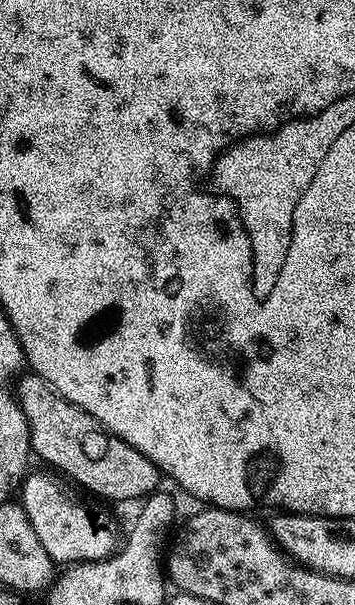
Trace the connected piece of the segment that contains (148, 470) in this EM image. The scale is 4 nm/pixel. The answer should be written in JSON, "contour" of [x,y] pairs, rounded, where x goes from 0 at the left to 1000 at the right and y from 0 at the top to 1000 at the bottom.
{"contour":[[[65,617],[45,631],[45,656],[51,673],[79,698],[85,740],[99,759],[121,757],[135,769],[177,777],[237,808],[310,830],[366,830],[375,823],[400,826],[448,808],[451,779],[417,754],[307,717],[268,691],[237,681],[237,674],[180,661],[144,645],[110,618]]]}

